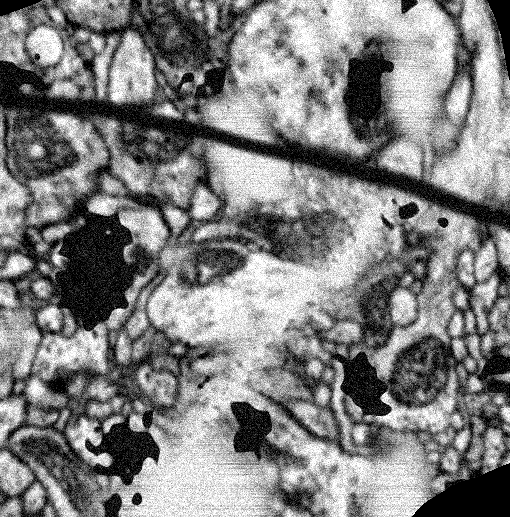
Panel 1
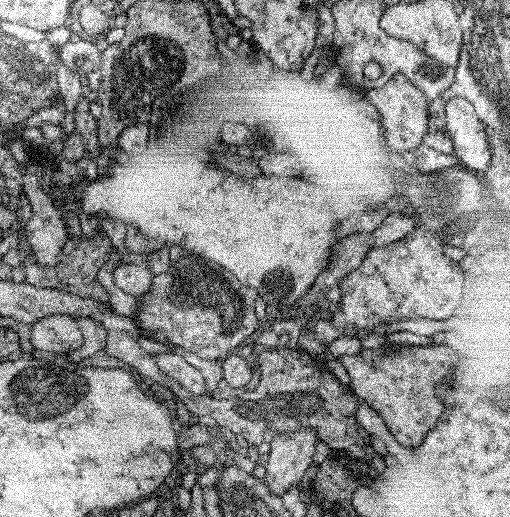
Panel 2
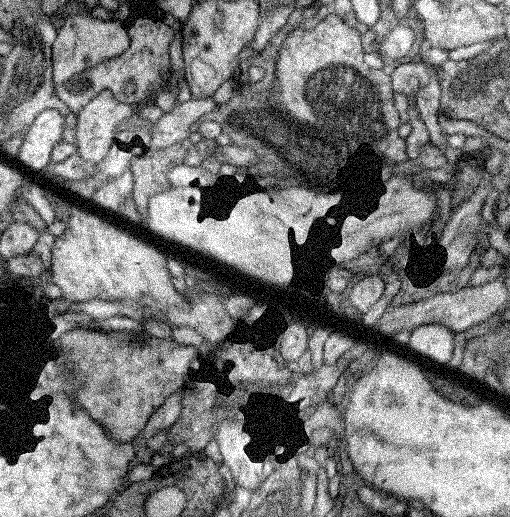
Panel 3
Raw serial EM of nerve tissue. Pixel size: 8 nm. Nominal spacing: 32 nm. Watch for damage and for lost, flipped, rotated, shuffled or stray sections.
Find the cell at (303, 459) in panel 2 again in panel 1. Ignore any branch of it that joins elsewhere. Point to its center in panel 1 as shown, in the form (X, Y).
(130, 72)

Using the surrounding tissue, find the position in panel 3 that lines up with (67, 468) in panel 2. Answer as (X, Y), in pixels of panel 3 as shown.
(443, 456)

